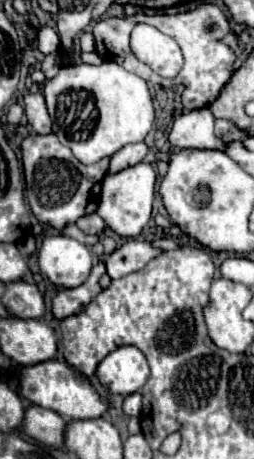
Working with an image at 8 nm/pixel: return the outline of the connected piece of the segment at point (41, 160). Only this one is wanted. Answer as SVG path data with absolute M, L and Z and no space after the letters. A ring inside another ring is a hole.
M32 135L22 141L22 163L26 175L26 197L38 221L48 223L60 231L96 209L100 199L100 183L108 169L108 159L84 165L78 159L72 161L70 149L66 149L54 135ZM90 191L92 209L88 209Z

